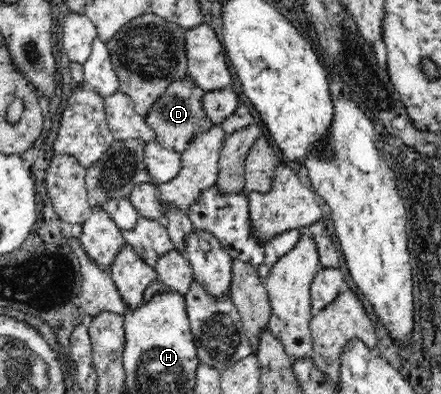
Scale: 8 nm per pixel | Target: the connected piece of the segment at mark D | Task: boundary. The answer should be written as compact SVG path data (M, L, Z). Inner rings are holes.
M186 75L182 79L173 81L167 91L156 101L154 107L145 115L148 127L155 131L154 141L167 148L182 153L197 135L202 135L213 126L205 114L201 99L204 90L196 85L194 80Z

